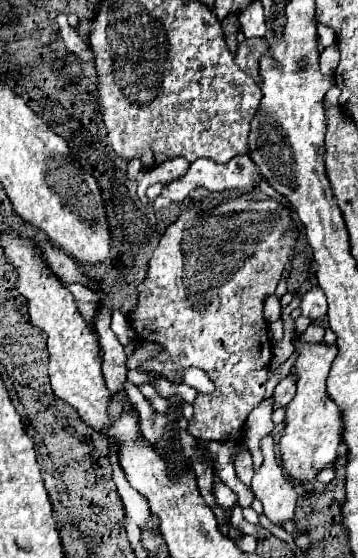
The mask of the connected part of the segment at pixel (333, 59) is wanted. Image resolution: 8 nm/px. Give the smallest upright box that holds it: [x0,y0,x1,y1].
[319,44,339,76]

